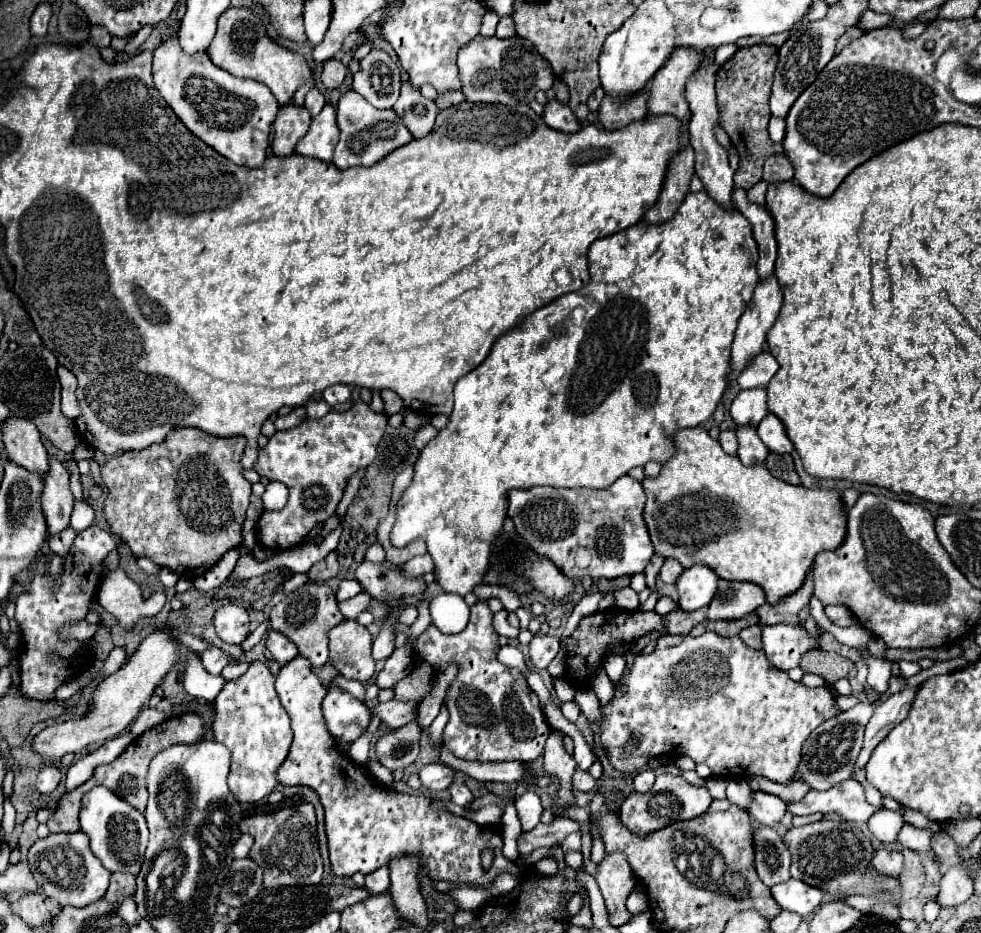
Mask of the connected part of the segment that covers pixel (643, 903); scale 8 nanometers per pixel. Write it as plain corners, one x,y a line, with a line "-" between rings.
631,893
629,899
627,899
627,909
631,913
647,911
647,897
645,897
645,893

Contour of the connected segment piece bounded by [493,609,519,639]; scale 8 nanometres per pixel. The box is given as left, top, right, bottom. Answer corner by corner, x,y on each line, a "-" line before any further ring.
501,609
499,613
495,613
495,617
493,617
493,627
495,627
495,631
497,631
499,635
505,635
505,637
509,637
509,639
517,639
517,637
519,637
519,629
515,629
515,627
511,627
511,625
507,623
507,611
505,611
505,609

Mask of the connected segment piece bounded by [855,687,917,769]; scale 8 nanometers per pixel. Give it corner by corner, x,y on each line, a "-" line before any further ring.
905,687
899,693
887,697
885,703
879,703
875,707
873,717
865,727
865,743
863,743
863,749
855,763
855,769
865,767
873,749
885,739
885,735
891,731
891,727
895,727
895,723
901,723
907,717
911,703
915,699
915,693
917,693
917,687

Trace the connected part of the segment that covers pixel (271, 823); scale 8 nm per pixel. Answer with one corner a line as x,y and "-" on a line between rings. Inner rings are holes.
301,803
299,807
285,807
273,813
261,813
245,817
239,823
241,833
249,833
255,843
249,851
249,857
263,867
263,885
315,885
323,877
323,861
319,855
317,827
315,827
315,809
311,803

